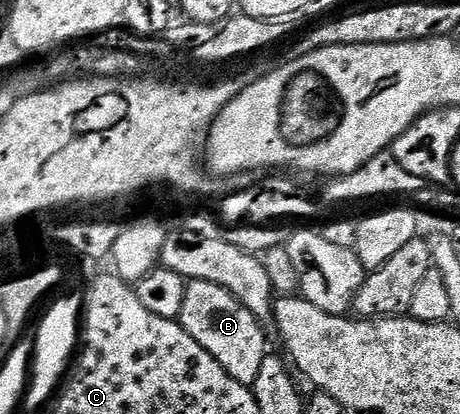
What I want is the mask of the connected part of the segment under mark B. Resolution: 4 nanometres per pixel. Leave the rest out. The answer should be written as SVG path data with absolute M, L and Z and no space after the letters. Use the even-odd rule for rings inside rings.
M188 281L179 323L187 334L191 334L191 338L195 338L195 342L199 342L199 346L203 346L203 350L207 350L207 354L211 354L211 358L215 358L215 362L219 362L219 366L223 366L223 370L227 370L227 374L231 374L231 378L235 378L235 382L252 386L255 378L259 378L259 366L263 366L263 358L267 354L265 332L261 329L264 327L262 321L257 320L255 314L251 314L251 310L239 302L239 298L235 298L235 294L215 282Z

